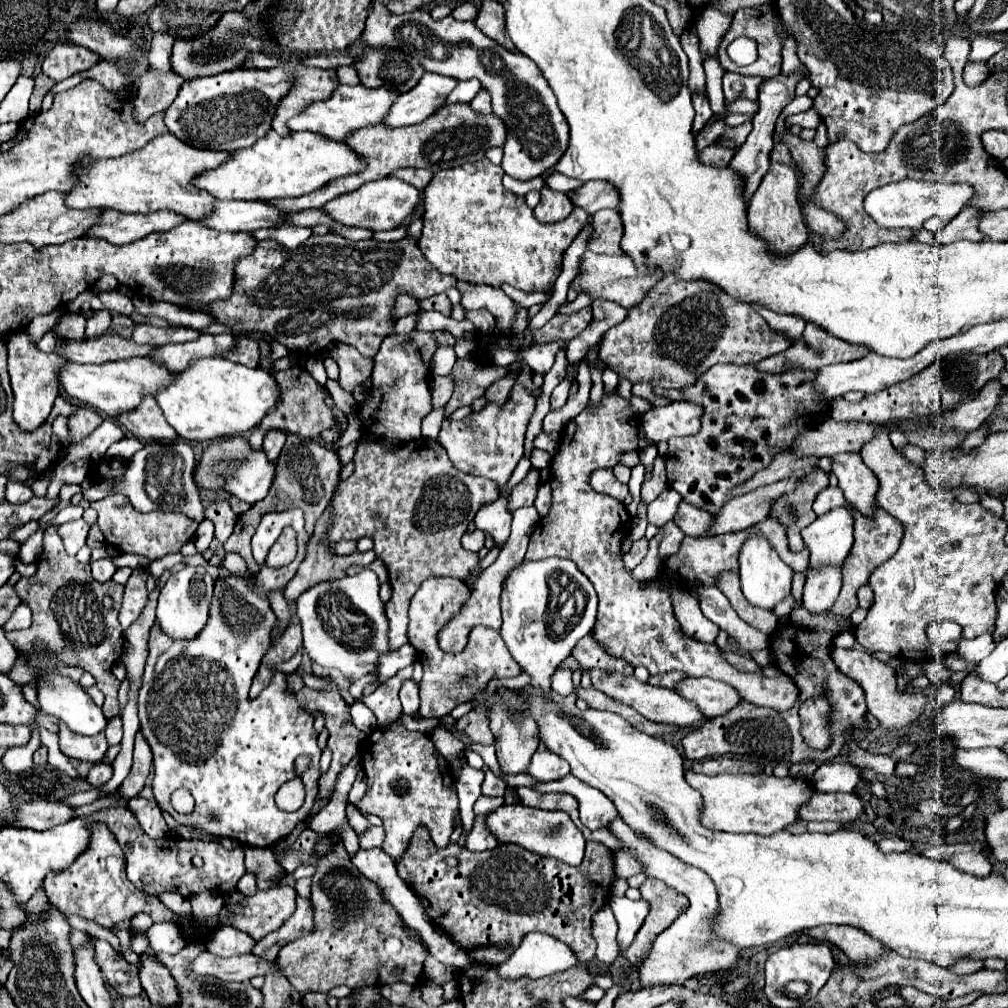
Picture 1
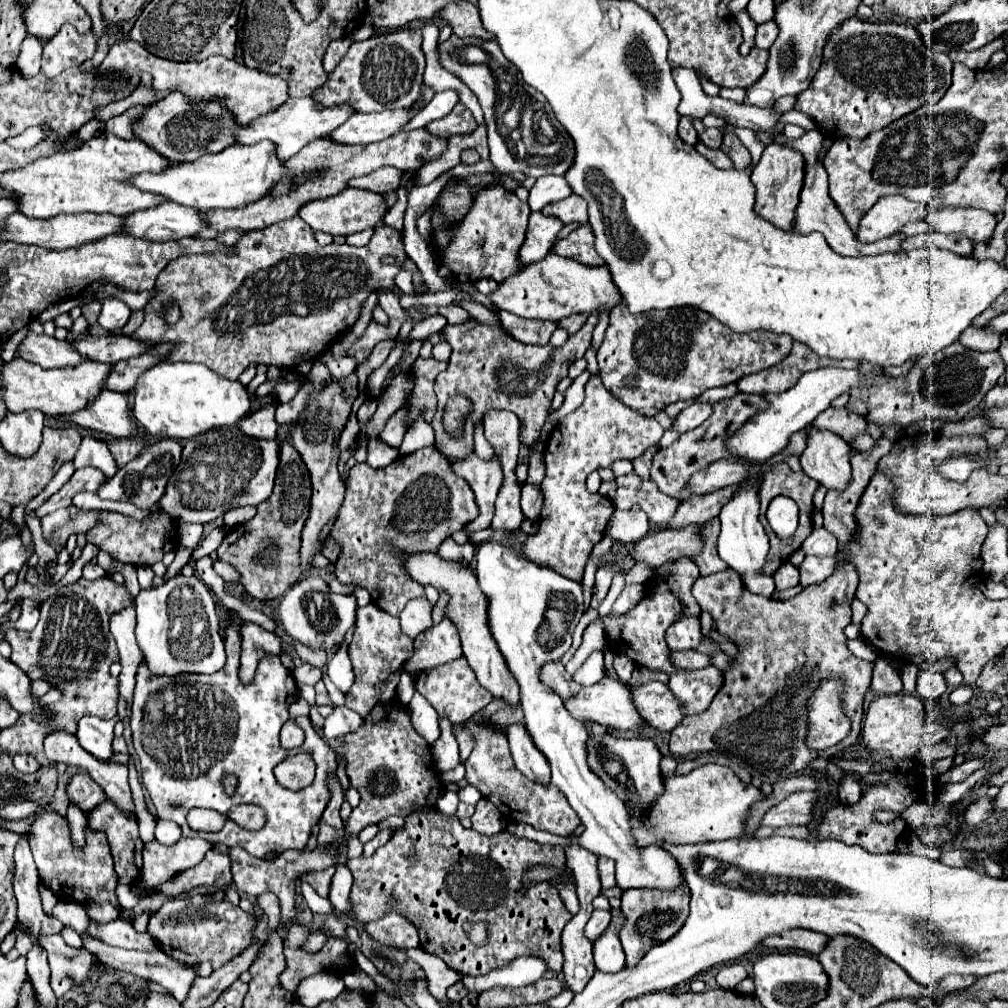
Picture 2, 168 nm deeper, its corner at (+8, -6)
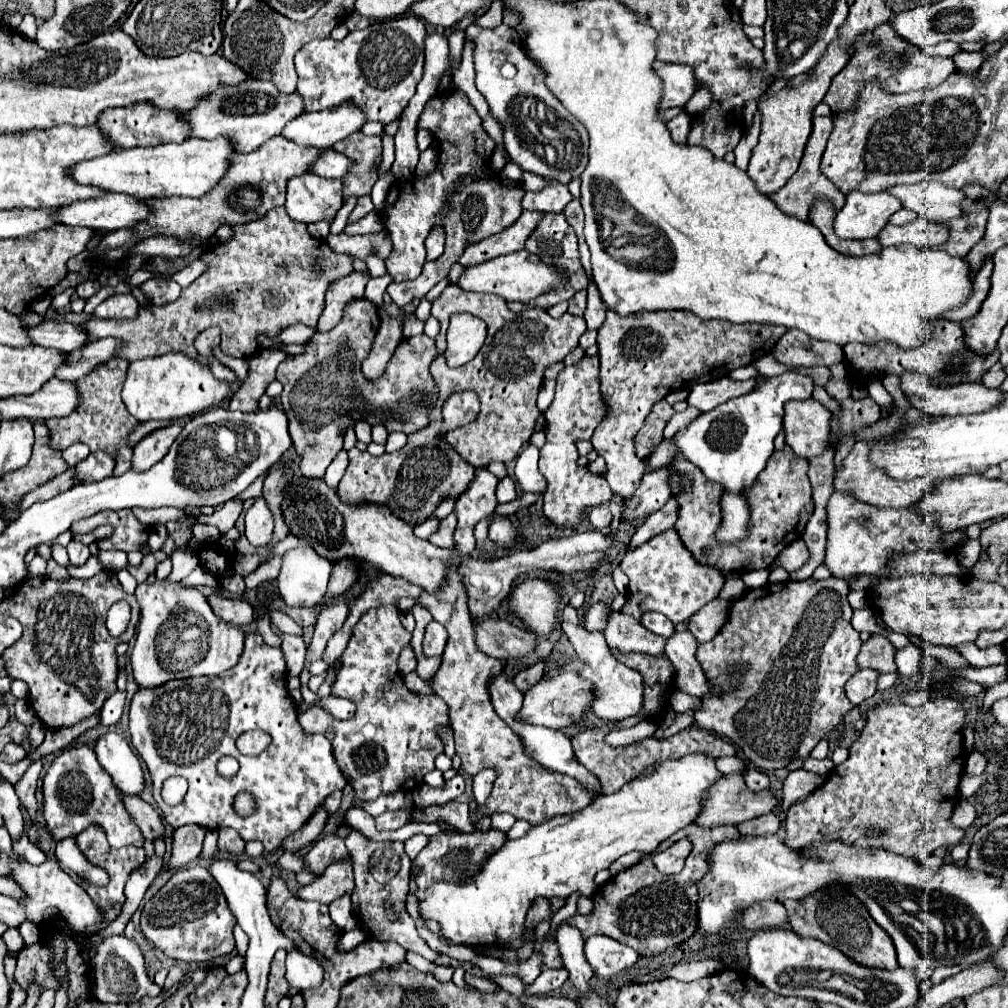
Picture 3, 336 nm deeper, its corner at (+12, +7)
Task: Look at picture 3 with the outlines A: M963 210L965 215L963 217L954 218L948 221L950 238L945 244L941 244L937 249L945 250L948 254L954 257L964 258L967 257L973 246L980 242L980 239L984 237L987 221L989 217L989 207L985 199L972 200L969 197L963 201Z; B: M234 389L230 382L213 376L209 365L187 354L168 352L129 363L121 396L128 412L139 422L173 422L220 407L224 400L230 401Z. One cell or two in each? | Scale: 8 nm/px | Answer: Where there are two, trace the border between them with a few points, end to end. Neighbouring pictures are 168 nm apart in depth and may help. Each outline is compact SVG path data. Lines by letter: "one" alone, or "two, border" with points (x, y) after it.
A: one
B: one

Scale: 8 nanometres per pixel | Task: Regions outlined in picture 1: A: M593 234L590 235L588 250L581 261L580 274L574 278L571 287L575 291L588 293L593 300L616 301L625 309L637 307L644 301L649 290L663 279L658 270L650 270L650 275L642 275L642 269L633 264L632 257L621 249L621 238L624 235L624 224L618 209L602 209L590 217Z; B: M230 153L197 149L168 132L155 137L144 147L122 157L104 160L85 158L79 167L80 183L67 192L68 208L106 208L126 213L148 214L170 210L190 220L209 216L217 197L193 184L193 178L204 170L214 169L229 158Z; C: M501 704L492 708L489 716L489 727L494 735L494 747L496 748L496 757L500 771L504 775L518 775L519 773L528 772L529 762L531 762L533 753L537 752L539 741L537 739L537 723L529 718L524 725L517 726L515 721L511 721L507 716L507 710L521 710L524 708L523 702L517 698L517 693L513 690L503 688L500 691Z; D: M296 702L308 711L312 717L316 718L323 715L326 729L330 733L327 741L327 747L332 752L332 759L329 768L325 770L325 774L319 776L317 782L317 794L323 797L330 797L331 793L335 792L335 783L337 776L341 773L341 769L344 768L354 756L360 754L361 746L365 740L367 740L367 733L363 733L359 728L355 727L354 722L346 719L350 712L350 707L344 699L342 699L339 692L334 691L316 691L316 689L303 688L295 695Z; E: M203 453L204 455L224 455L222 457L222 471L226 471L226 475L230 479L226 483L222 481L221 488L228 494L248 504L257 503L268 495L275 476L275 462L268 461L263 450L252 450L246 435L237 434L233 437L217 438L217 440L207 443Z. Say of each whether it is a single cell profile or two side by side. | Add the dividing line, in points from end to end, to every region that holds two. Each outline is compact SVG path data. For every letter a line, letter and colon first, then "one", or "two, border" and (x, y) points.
A: two, border (588, 250), (610, 255), (623, 253)
B: one
C: one
D: one
E: one

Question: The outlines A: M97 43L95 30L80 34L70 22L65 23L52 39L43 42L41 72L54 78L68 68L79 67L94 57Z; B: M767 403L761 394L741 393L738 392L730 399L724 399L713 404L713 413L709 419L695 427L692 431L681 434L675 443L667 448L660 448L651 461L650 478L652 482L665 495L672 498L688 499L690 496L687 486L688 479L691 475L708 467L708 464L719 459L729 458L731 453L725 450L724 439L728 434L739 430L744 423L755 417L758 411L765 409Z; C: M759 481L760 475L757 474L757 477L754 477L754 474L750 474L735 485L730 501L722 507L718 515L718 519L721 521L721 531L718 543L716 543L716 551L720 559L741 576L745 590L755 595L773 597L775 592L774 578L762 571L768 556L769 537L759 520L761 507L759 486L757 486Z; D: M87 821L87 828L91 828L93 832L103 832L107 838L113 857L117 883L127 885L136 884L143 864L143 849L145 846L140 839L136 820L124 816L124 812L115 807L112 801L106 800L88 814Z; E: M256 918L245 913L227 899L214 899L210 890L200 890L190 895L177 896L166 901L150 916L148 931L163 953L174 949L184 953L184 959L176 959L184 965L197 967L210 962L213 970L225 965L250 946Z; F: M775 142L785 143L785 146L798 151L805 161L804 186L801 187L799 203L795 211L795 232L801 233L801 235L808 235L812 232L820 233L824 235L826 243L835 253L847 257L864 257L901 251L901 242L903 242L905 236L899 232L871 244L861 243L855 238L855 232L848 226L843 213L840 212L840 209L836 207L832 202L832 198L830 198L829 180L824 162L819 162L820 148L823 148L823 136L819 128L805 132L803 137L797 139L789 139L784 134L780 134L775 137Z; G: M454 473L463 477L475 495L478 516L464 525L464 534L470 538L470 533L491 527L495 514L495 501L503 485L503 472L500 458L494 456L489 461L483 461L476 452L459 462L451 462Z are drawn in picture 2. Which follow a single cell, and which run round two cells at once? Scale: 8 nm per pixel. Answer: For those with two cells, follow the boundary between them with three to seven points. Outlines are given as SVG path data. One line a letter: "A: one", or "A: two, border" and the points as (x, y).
A: one
B: one
C: one
D: one
E: one
F: one
G: one

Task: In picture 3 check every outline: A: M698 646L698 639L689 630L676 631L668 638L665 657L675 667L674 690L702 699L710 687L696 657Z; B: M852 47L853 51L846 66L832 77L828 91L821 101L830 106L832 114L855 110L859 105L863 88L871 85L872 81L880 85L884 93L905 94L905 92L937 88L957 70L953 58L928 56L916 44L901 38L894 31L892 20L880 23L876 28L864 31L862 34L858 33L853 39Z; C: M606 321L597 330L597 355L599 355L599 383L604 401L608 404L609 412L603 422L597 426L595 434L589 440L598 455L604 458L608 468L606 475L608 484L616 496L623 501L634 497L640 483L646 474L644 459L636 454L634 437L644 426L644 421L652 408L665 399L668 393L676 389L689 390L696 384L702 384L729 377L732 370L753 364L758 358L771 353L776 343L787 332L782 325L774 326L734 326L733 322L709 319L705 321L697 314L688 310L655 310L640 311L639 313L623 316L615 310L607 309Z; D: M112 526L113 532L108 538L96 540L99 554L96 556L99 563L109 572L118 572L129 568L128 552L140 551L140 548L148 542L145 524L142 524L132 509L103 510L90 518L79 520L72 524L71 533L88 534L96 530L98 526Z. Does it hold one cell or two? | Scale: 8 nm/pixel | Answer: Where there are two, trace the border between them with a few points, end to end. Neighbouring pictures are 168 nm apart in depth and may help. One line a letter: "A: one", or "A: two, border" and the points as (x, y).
A: one
B: one
C: one
D: two, border (100, 551), (102, 549), (122, 549), (127, 553)

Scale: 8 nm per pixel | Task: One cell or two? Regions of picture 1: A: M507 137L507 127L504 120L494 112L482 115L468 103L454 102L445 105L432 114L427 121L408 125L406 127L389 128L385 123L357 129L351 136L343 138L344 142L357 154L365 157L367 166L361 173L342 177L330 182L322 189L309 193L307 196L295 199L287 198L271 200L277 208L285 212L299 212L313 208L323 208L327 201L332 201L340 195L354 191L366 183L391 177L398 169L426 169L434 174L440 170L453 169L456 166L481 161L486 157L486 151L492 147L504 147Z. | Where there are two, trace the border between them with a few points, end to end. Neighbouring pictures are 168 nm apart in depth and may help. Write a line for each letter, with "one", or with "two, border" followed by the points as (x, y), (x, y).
A: one

